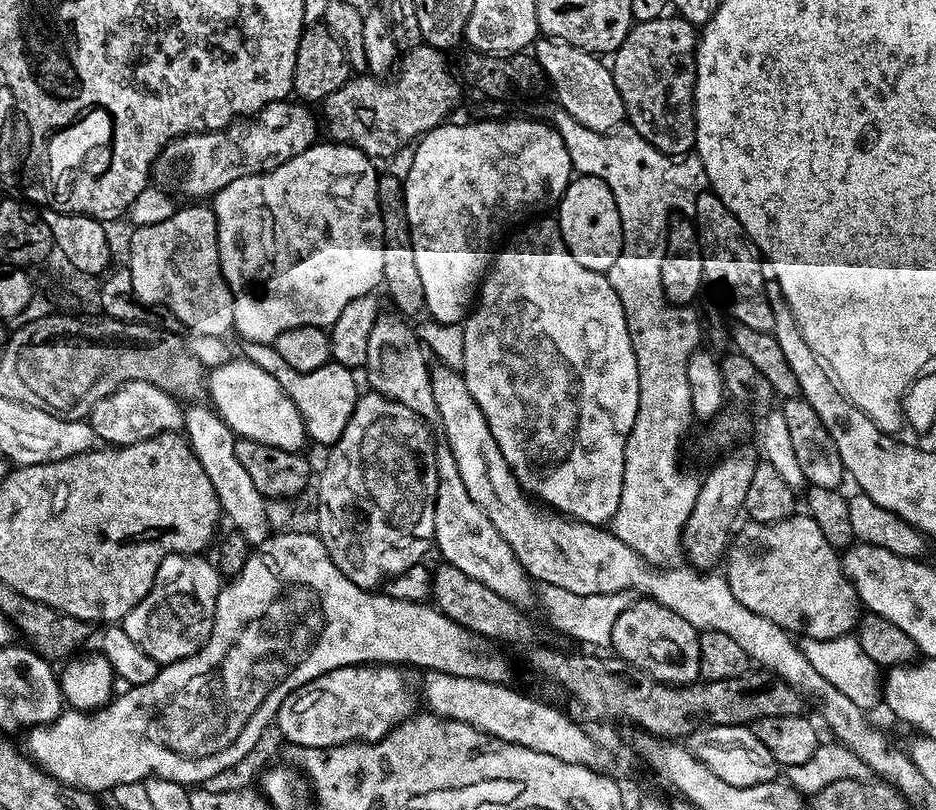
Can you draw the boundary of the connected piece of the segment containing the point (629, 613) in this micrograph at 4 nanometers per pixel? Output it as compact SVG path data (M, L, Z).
M633 599L631 606L618 614L610 648L620 659L667 684L695 684L701 679L700 632L682 614L674 614L657 600Z

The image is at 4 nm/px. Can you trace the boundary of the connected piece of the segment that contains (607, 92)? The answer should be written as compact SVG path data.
M551 38L537 39L534 45L534 59L540 65L540 71L545 77L552 79L556 87L556 96L559 107L564 108L576 122L587 129L595 132L609 132L617 129L625 121L623 100L619 96L619 90L614 84L612 69L599 55L582 50L565 40L554 40Z

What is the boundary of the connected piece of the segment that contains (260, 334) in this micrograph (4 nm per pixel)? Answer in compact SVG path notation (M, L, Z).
M317 142L302 154L298 154L298 158L290 158L290 162L282 162L282 166L269 172L259 172L253 176L238 178L216 193L210 207L212 213L216 215L220 269L225 282L228 283L228 288L232 291L232 297L236 300L232 327L235 335L241 336L241 341L270 344L276 341L278 334L282 334L282 330L294 330L298 326L331 329L338 314L342 314L342 310L346 310L346 306L350 306L350 302L354 302L354 298L373 295L377 291L375 288L379 289L383 285L382 250L384 249L384 239L382 238L382 218L378 210L378 171L376 172L376 168L372 164L375 164L373 157L358 150L353 144Z

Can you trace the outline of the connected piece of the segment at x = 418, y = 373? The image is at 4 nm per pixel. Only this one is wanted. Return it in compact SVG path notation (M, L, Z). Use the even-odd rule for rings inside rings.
M381 313L370 332L367 362L364 367L369 389L392 401L401 402L428 423L437 423L440 414L437 402L434 401L431 367L426 362L428 356L423 343L415 329L407 326L409 323L403 317L389 313Z

